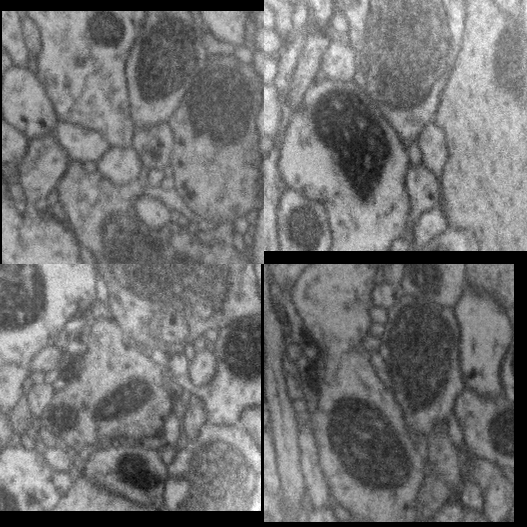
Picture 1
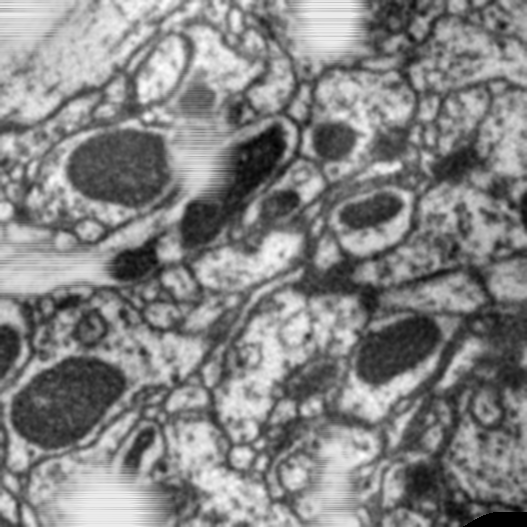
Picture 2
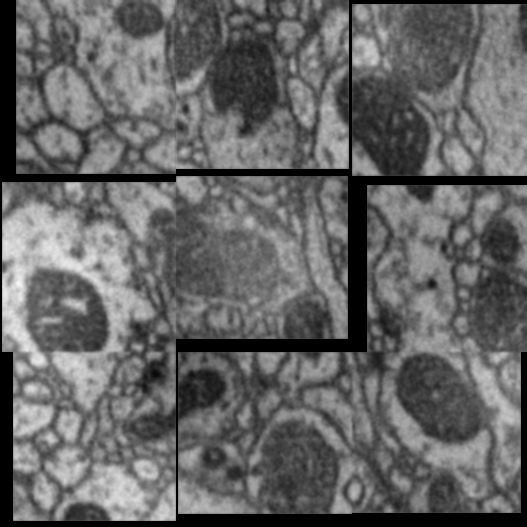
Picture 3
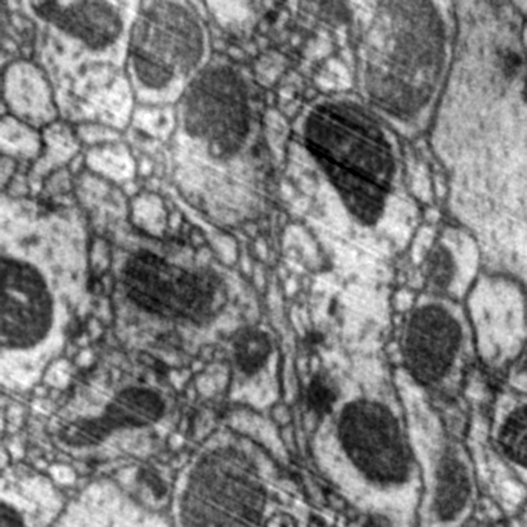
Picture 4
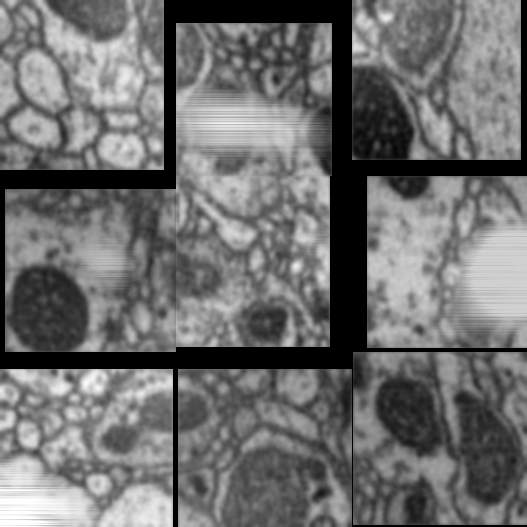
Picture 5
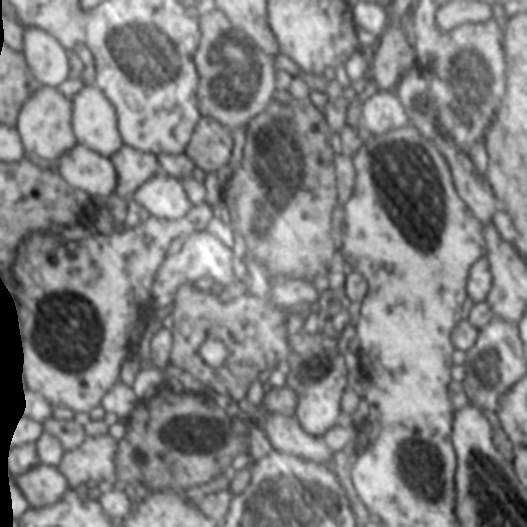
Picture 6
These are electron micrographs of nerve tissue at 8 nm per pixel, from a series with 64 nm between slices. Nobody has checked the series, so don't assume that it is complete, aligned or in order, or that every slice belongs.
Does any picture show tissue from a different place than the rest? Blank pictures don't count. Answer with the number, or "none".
2

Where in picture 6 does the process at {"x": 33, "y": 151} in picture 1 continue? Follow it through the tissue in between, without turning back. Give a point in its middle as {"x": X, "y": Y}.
{"x": 135, "y": 167}

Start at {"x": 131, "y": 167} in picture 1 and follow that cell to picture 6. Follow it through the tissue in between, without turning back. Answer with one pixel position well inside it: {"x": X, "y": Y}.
{"x": 164, "y": 196}

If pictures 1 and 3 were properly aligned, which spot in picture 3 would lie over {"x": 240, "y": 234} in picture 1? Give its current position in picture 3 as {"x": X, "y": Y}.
{"x": 279, "y": 194}

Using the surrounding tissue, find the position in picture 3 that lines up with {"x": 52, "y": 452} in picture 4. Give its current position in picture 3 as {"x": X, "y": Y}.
{"x": 134, "y": 448}

